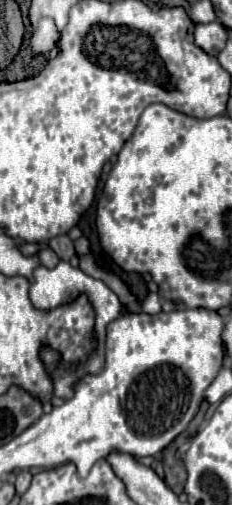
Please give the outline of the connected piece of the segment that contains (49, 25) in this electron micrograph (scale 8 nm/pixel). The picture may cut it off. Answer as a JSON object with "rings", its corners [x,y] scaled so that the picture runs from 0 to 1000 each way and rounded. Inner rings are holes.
{"rings":[[[168,38],[142,69],[134,69],[134,97],[151,109],[211,109],[211,101],[254,81],[254,57],[237,53],[228,38]]]}

